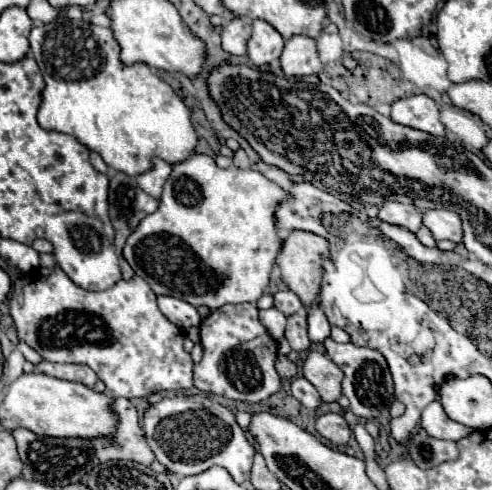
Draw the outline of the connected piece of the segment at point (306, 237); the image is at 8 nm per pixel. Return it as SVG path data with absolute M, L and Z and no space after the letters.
M293 231L285 243L283 249L277 257L277 265L281 269L281 279L291 289L303 303L305 309L317 303L319 293L321 293L321 277L323 277L323 259L327 257L327 239L307 233L307 231Z

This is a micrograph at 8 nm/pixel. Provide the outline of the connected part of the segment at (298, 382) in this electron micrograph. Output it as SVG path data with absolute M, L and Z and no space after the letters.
M297 377L291 381L291 393L303 407L307 407L311 411L317 411L319 405L323 403L317 389L305 377Z

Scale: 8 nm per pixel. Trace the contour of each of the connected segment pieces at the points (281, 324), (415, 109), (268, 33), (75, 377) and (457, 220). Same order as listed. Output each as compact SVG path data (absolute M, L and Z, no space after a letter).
M273 307L273 309L267 309L267 311L259 311L259 321L267 327L267 331L273 335L273 339L281 339L283 337L287 317L279 309Z
M415 95L391 105L391 119L399 125L431 133L435 137L445 135L445 127L439 121L439 107L427 95Z
M259 19L253 21L253 35L247 43L247 55L253 65L265 67L271 61L279 59L283 45L285 45L283 37L273 25L269 25L267 21L259 21Z
M41 361L35 369L39 373L45 373L57 379L83 383L87 387L93 387L97 383L97 375L89 367L83 367L83 365L61 365L61 363L51 363L51 361Z
M433 209L423 215L423 225L429 227L433 237L439 239L451 239L459 243L463 239L463 229L461 229L461 217L455 211L449 209Z

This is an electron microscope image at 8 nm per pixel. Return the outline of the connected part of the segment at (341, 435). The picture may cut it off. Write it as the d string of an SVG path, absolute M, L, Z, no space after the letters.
M339 413L321 415L315 423L315 429L319 431L321 437L325 437L327 441L331 441L335 445L347 445L349 437L351 437L351 429Z

